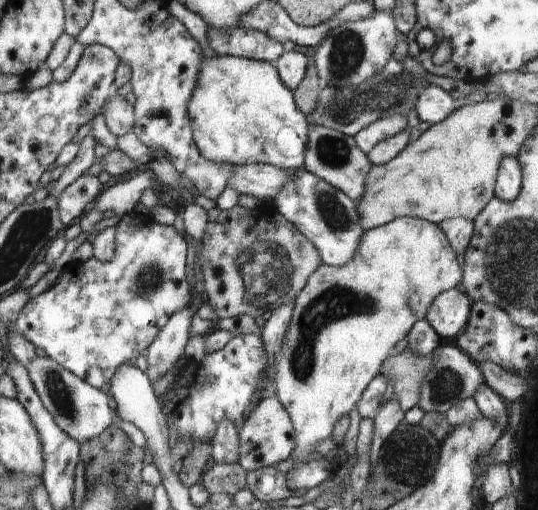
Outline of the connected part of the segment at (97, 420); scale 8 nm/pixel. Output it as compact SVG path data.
M36 357L27 368L27 373L34 383L35 391L43 405L53 415L55 422L80 445L100 436L113 425L117 411L110 395L101 389L95 389L59 364L46 357Z

